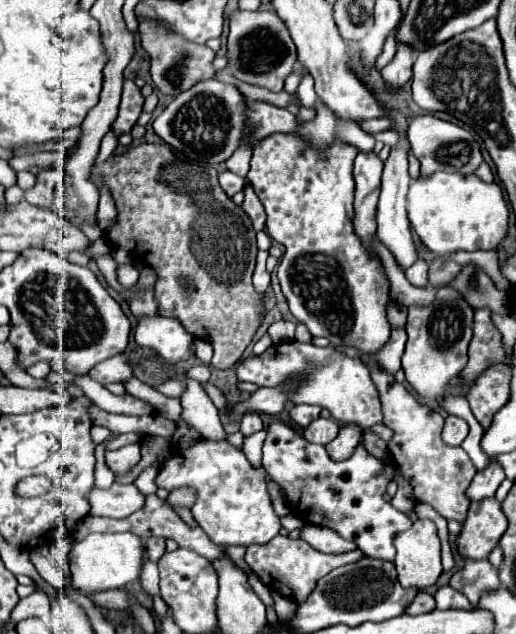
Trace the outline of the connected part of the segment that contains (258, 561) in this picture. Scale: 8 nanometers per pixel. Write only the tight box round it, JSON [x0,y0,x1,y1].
[244,535,364,603]

